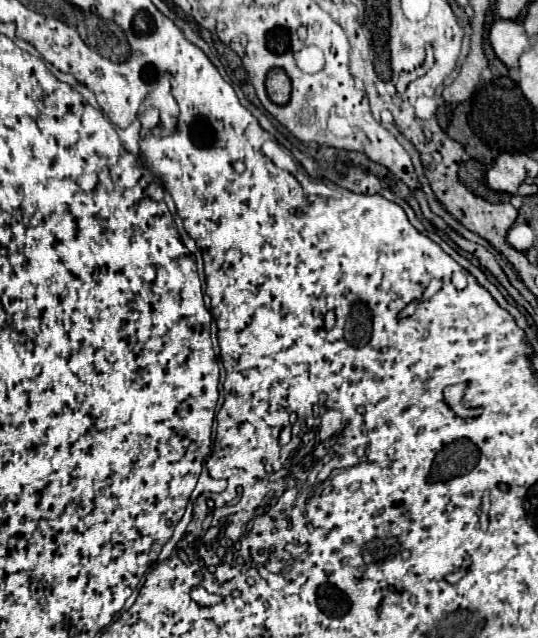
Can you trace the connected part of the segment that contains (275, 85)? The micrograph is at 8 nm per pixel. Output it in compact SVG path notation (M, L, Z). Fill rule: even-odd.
M273 68L267 74L267 96L273 104L285 106L291 98L291 80L281 68Z

